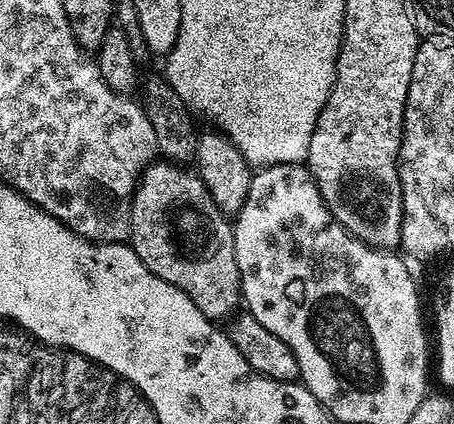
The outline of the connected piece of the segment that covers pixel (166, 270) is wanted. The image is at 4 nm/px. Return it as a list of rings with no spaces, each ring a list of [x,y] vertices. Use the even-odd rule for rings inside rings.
[[[153,161],[144,170],[130,196],[130,246],[150,273],[186,292],[208,319],[227,320],[228,310],[241,306],[240,270],[234,249],[233,224],[221,213],[218,205],[214,205],[210,189],[206,189],[195,170],[171,161]]]

